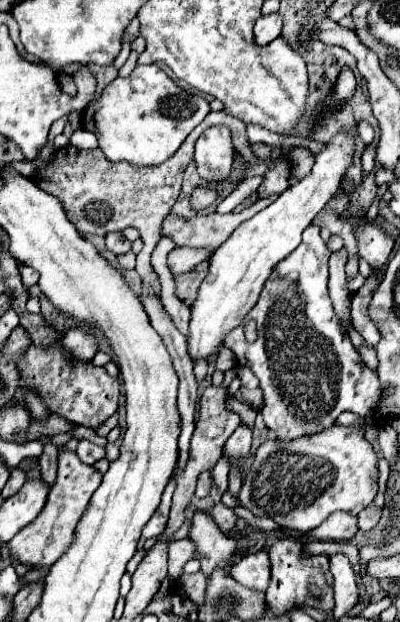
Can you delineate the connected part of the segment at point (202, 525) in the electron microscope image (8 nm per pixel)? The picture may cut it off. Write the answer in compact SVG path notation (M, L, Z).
M193 511L191 517L191 529L187 539L191 543L195 543L195 555L193 559L197 559L201 563L201 571L209 577L209 573L213 573L213 569L223 563L225 571L229 571L231 567L231 559L235 557L239 545L233 537L227 537L217 523L213 521L213 517L207 511Z

